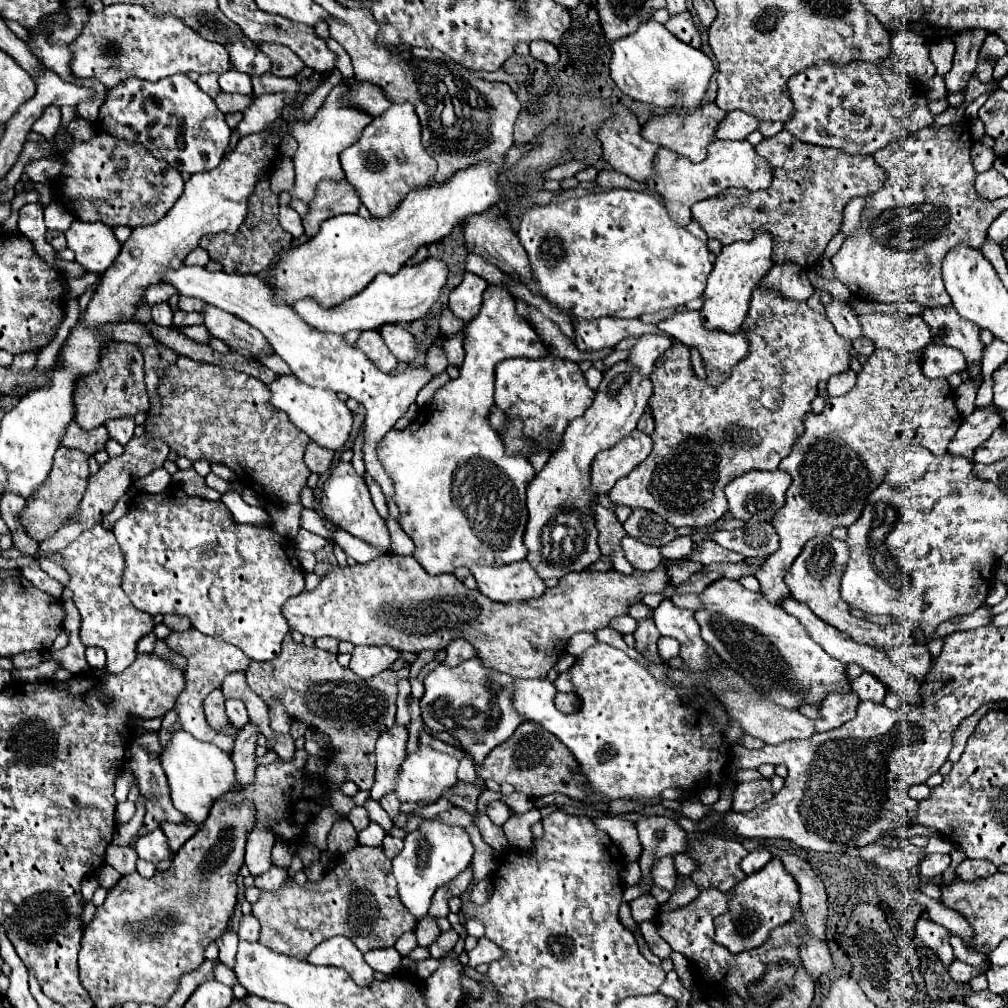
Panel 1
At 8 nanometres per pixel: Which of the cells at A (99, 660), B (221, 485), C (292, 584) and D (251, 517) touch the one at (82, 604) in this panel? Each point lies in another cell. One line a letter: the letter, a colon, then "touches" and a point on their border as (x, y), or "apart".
A: touches (103, 651)
B: apart
C: touches (121, 576)
D: apart

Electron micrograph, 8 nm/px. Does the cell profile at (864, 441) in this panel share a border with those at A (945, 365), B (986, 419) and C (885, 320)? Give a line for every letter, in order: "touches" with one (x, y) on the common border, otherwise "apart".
A: touches (923, 374)
B: touches (954, 435)
C: touches (896, 351)

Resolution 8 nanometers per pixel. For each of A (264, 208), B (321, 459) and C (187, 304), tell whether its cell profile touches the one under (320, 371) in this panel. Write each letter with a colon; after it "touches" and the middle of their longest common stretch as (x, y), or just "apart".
A: touches (239, 273)
B: apart
C: touches (194, 297)

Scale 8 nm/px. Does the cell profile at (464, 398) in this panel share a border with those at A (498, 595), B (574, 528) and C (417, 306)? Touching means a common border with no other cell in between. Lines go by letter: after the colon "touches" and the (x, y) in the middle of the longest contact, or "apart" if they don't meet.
A: touches (497, 564)
B: touches (527, 516)
C: apart

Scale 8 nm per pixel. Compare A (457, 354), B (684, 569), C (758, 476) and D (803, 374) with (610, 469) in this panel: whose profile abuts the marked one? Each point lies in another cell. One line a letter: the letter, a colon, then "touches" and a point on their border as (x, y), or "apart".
A: apart
B: apart
C: apart
D: touches (634, 467)

